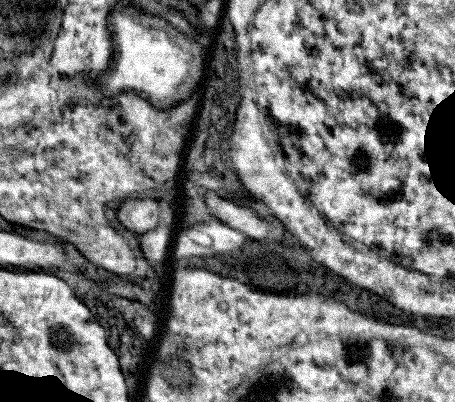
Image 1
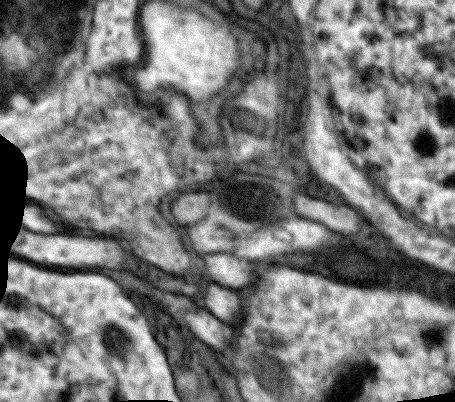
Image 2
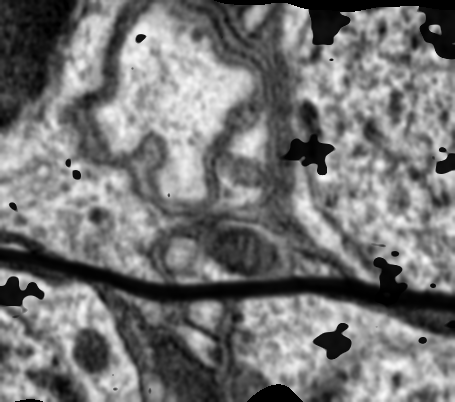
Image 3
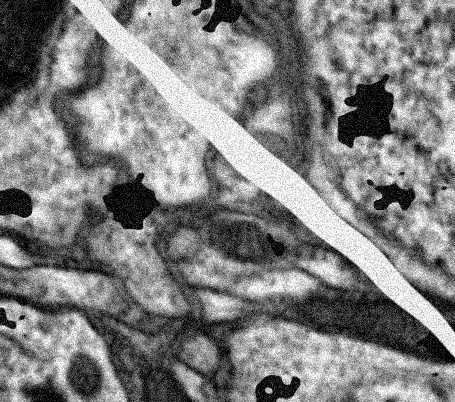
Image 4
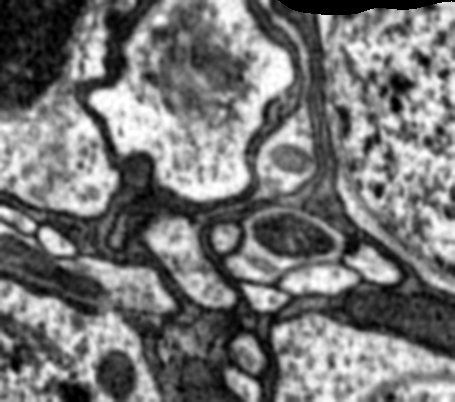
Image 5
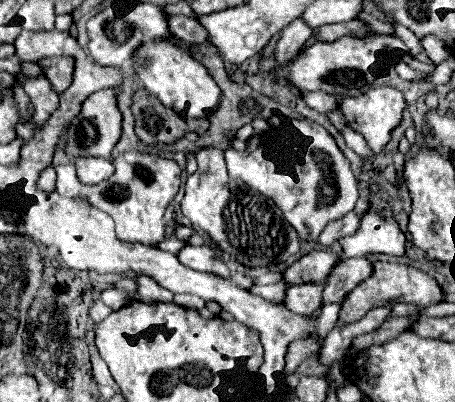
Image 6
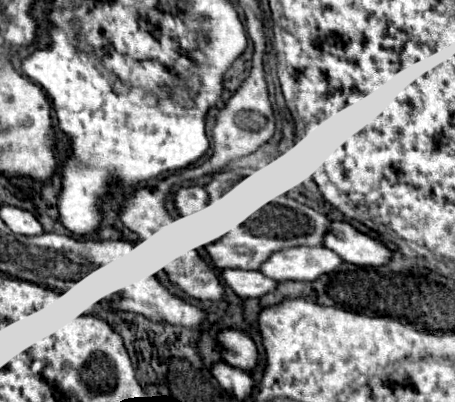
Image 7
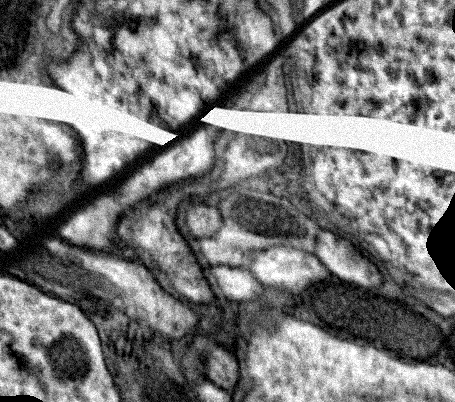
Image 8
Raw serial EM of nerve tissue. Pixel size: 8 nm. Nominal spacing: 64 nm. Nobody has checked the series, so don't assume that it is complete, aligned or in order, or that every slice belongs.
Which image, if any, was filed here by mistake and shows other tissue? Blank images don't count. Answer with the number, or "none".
6

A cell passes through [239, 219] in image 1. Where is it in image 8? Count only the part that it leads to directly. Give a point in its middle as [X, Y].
[348, 263]

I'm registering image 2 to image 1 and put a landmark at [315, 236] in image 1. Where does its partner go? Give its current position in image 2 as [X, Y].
[390, 224]

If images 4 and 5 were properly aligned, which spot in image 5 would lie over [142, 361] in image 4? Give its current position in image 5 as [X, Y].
[176, 353]

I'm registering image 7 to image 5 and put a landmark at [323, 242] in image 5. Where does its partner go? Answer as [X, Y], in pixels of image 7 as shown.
[293, 224]

